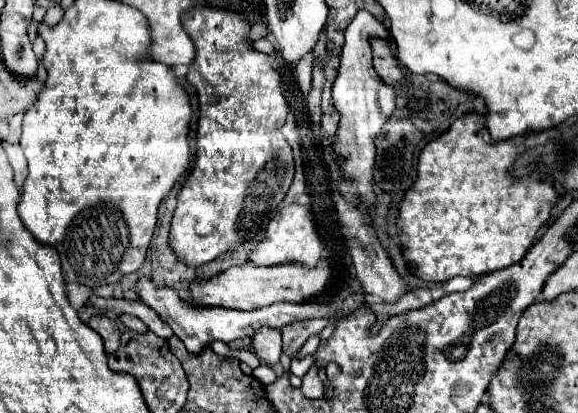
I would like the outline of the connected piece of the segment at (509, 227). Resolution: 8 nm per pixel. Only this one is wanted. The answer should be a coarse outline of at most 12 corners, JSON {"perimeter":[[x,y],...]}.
{"perimeter":[[474,111],[400,201],[422,281],[518,263],[560,201]]}

